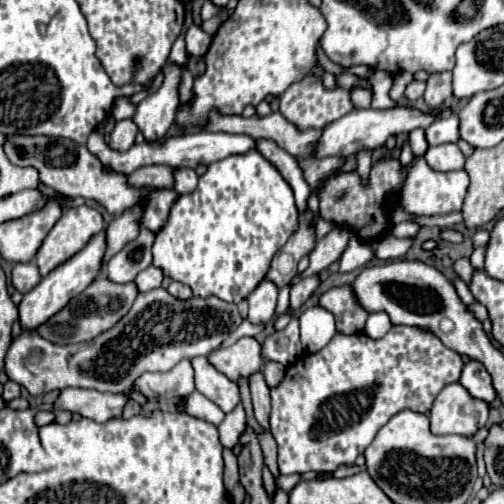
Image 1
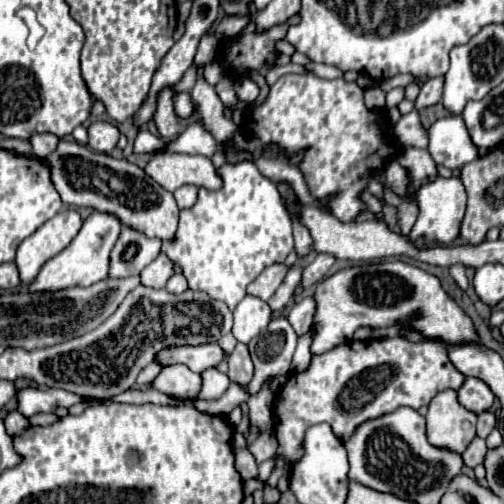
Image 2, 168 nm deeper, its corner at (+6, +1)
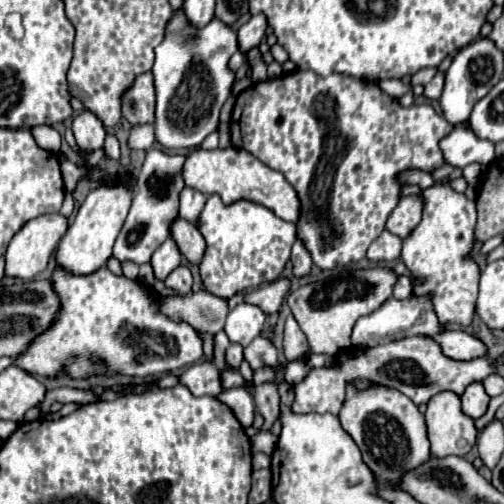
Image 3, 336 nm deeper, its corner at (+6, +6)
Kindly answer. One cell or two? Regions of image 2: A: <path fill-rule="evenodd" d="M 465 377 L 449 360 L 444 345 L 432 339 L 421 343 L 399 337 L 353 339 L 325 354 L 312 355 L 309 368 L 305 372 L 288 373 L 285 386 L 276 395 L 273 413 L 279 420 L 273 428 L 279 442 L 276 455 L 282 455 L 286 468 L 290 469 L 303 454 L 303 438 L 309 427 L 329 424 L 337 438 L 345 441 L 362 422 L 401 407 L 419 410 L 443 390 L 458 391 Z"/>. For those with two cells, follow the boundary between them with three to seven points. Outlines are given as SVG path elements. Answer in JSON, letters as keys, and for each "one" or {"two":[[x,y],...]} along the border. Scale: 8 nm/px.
{"A":"one"}

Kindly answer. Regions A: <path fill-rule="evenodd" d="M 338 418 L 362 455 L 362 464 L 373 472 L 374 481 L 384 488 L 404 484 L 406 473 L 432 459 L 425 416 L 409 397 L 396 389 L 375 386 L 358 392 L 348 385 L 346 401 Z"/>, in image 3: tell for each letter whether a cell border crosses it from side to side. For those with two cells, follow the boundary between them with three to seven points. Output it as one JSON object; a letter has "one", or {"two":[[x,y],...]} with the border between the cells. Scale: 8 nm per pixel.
{"A":"one"}

